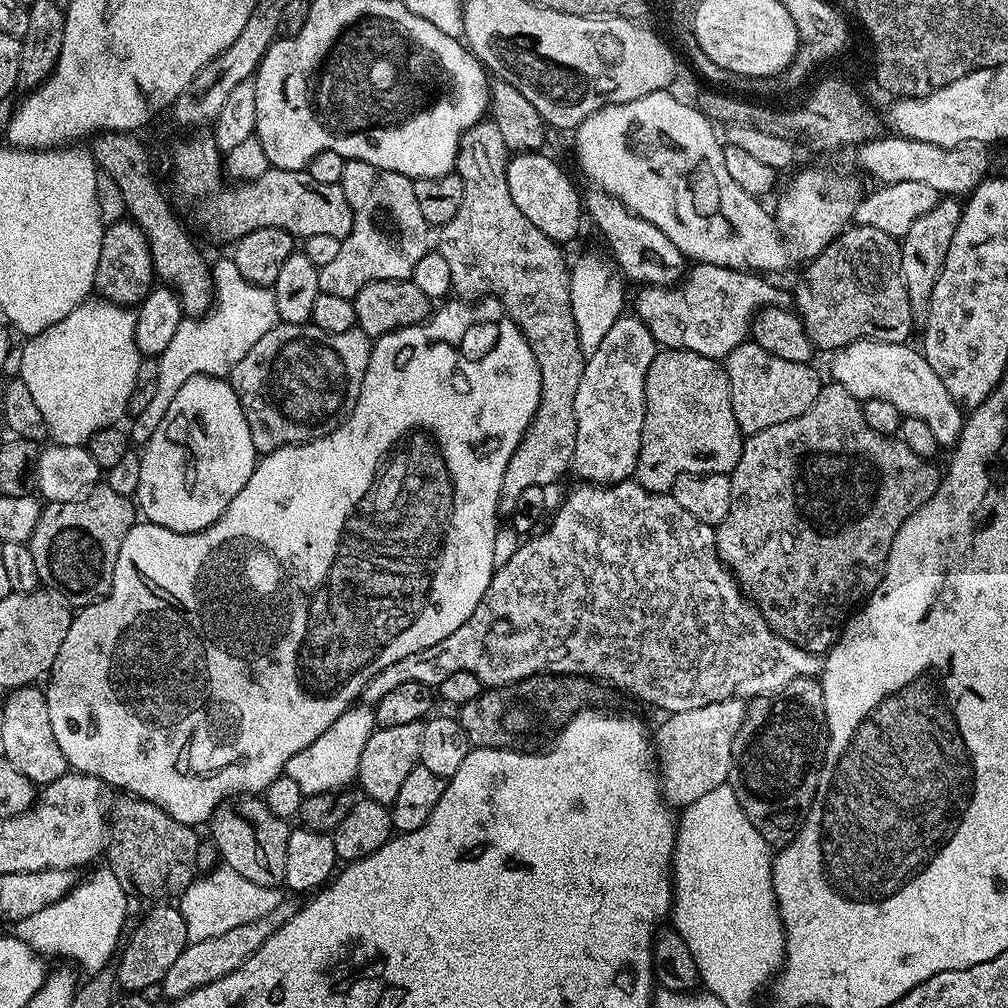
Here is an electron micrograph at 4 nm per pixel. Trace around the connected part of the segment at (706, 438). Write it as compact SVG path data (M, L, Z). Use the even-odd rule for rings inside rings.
M690 350L657 351L650 370L646 370L646 414L636 463L636 483L651 492L668 494L674 478L683 472L730 474L742 454L744 441L734 418L723 363Z

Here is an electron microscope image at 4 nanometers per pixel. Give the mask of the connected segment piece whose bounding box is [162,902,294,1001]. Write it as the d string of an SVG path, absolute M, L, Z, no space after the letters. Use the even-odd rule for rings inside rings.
M282 902L274 910L270 910L270 914L266 914L254 922L246 922L246 926L234 926L234 930L226 930L226 934L218 934L215 938L191 941L184 947L182 954L178 954L178 958L170 965L170 970L166 970L162 989L164 988L165 994L168 995L167 999L174 1001L182 998L210 982L218 982L218 978L226 978L226 974L238 970L238 966L242 966L242 962L246 962L246 958L250 958L250 954L257 952L262 946L262 942L266 942L266 938L270 938L270 934L277 932L290 919L293 911L293 905Z

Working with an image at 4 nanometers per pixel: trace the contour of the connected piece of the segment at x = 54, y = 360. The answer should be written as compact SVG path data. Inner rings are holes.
M89 298L70 310L62 322L54 322L54 326L23 341L18 378L34 397L34 406L38 406L38 411L42 413L42 422L48 428L48 436L55 443L66 446L87 445L95 432L113 427L126 416L142 359L134 342L135 325L136 313L131 307L115 304L113 300Z

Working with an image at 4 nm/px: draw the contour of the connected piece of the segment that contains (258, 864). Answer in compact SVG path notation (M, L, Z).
M241 794L225 800L212 812L210 827L211 843L227 867L238 870L238 874L249 882L258 882L258 886L280 888L283 885L290 824L275 816L263 799L252 794Z

